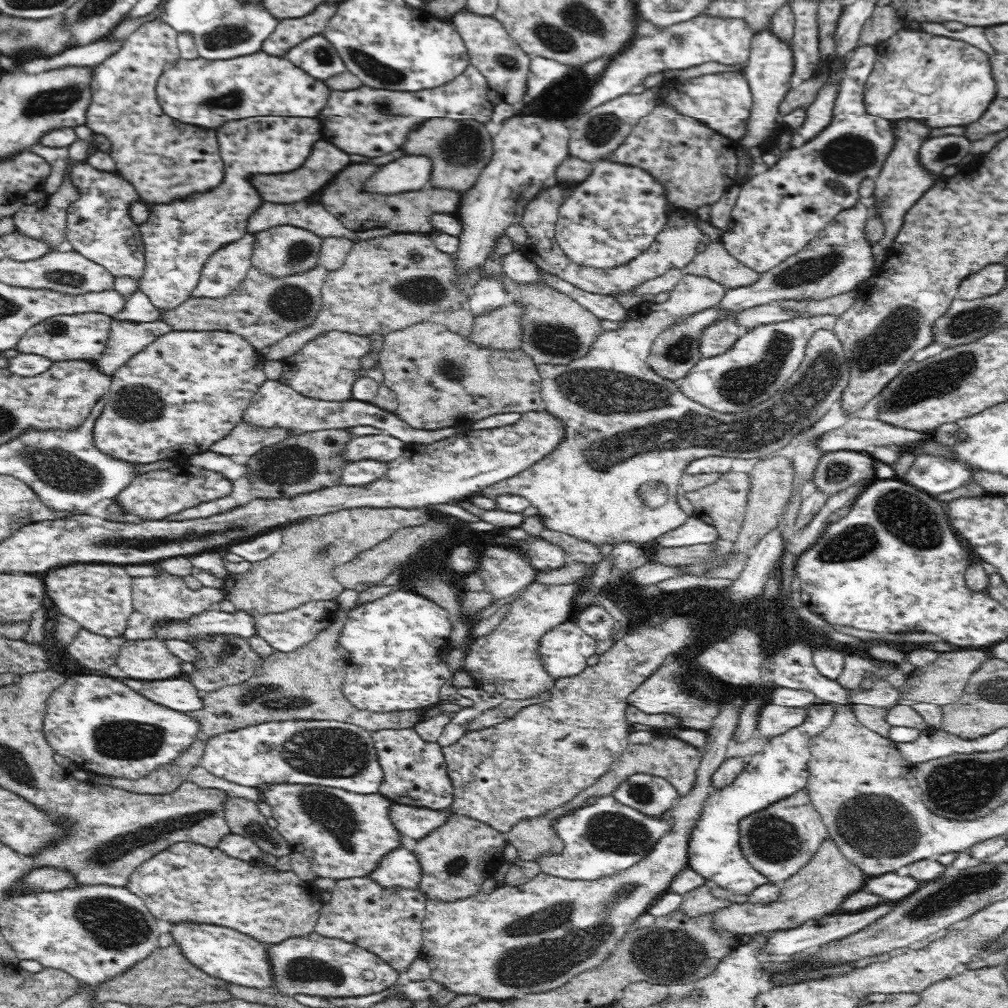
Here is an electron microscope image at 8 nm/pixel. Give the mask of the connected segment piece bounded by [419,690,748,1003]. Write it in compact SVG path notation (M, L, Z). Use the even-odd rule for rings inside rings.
M734 690L731 699L724 703L712 728L706 731L706 746L701 750L703 760L696 770L694 788L680 797L678 808L670 809L671 831L662 836L647 856L632 868L598 880L570 880L542 872L526 884L498 885L491 894L480 890L462 900L427 900L419 959L427 960L431 968L430 979L460 995L478 995L504 1003L508 998L520 997L520 994L538 994L560 988L581 972L602 965L632 924L647 912L662 892L669 889L674 877L688 867L689 831L694 818L701 814L705 800L716 789L712 786L711 776L726 761L728 741L738 727L747 698L746 692Z

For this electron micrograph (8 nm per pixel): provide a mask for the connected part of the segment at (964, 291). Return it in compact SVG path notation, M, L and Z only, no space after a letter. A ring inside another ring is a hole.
M990 264L981 271L968 276L958 288L957 298L974 301L1002 292L1007 284L1007 269L1000 264Z

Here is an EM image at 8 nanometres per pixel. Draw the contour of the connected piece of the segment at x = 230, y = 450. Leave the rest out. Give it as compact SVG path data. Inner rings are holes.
M240 422L228 436L212 444L210 449L226 456L245 454L251 457L258 449L263 446L270 446L270 444L282 440L290 433L294 432L283 428L270 428L270 430L262 430L260 428L260 430L256 430Z

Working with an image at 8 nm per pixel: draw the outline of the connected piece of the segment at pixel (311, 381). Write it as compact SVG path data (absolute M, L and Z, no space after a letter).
M344 331L325 333L293 355L281 359L283 372L279 380L310 398L327 401L352 400L354 382L361 377L358 375L358 370L362 368L360 360L372 350L371 336L358 336Z

